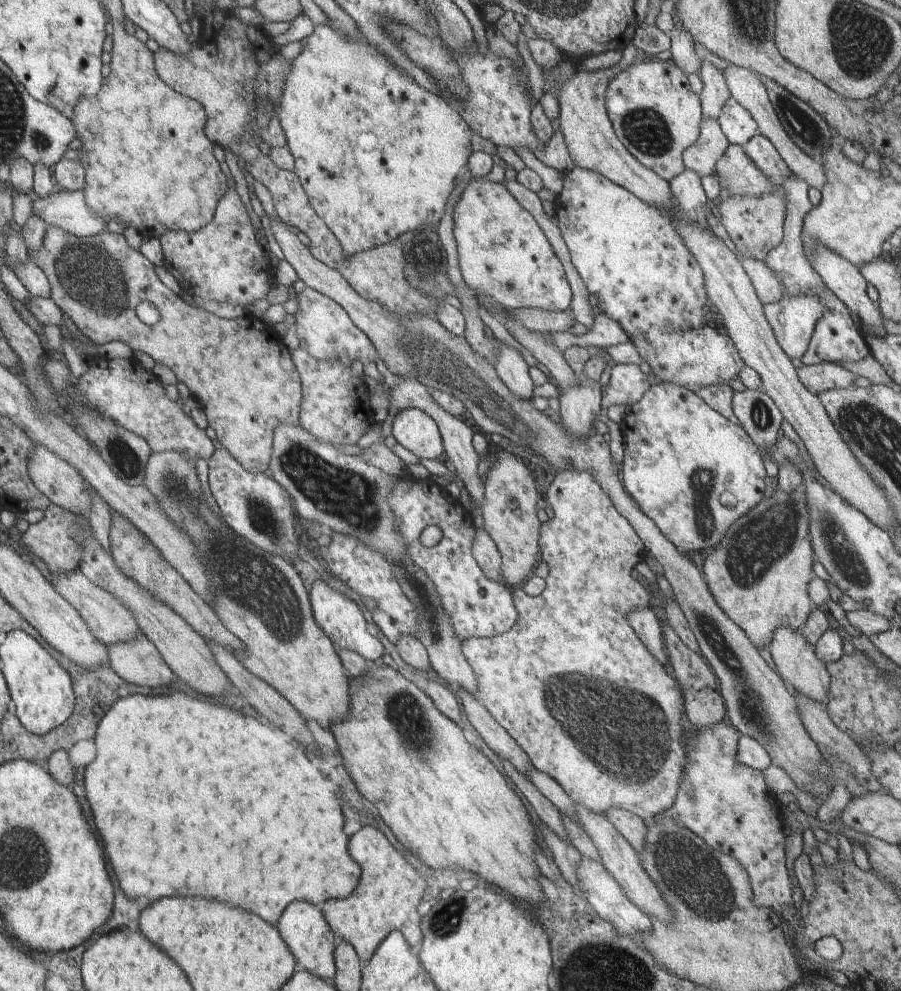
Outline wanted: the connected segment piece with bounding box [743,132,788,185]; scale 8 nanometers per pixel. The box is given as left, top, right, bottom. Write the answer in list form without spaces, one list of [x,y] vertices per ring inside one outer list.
[[[758,132],[744,147],[744,150],[753,160],[753,164],[776,184],[784,182],[788,175],[786,162],[780,157],[776,148]]]

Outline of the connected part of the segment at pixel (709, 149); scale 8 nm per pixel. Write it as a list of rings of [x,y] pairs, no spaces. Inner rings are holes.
[[[707,119],[701,125],[700,139],[685,152],[687,168],[699,176],[713,175],[716,165],[729,149],[729,140],[722,133],[720,122]]]

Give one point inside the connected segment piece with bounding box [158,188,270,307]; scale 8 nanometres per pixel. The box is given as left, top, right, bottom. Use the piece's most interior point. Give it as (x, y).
(222, 261)

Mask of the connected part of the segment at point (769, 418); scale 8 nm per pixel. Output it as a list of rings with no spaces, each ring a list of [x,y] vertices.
[[[734,387],[732,408],[742,428],[762,446],[762,452],[776,444],[778,430],[782,424],[781,409],[764,390]]]

